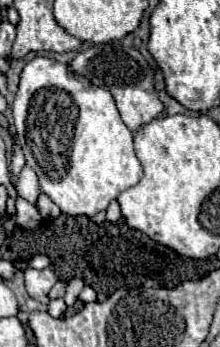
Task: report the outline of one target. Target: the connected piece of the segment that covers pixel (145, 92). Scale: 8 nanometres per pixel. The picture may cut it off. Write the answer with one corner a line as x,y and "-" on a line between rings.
107,43
107,45
95,45
77,51
75,59
69,63
71,71
77,75
87,77
91,83
107,89
121,113
123,123
135,131
143,123
149,123
151,119
163,115
165,103
159,99
157,91
153,89
153,69
145,61
145,57
135,47
125,47
121,43

